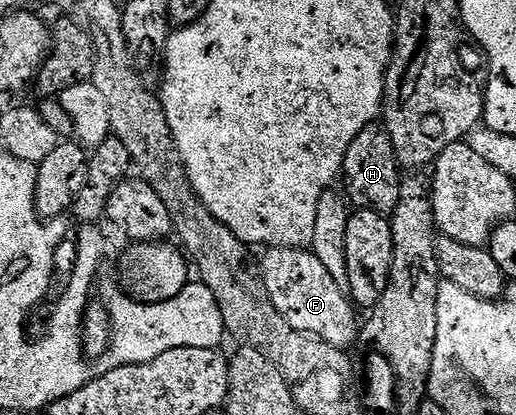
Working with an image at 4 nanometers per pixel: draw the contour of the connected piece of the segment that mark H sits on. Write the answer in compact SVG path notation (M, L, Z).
M372 126L361 130L361 134L353 138L343 159L341 184L347 187L346 199L351 204L355 203L356 209L390 217L395 211L403 185L399 172L401 173L401 165L395 156L393 142L389 138L387 129L382 126Z

